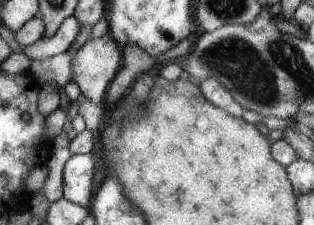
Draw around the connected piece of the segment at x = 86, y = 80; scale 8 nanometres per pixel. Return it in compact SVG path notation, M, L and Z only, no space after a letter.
M109 33L98 39L91 37L80 50L73 53L70 65L72 65L72 81L78 85L81 94L93 103L103 103L102 99L106 99L105 92L122 65L121 48Z

